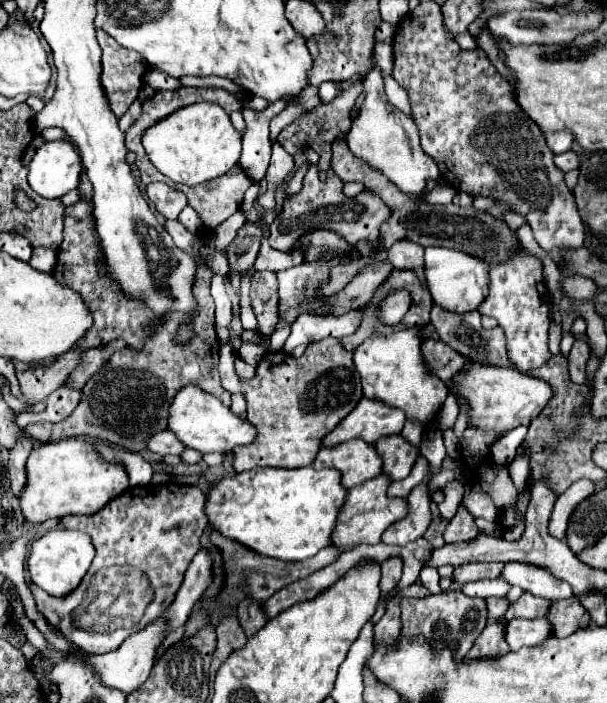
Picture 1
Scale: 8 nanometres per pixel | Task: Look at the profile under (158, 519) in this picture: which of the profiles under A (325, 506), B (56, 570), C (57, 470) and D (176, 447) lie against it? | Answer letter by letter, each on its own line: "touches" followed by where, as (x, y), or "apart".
A: touches (203, 509)
B: touches (86, 533)
C: touches (99, 509)
D: apart

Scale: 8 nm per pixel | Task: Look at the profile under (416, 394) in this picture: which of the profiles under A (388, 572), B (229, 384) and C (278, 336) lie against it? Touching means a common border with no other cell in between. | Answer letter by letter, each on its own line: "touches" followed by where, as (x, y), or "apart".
A: apart
B: touches (358, 374)
C: apart

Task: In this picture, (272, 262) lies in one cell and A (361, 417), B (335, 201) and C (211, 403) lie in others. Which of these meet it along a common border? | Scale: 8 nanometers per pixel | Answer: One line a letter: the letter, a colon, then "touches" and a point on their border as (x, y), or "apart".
A: apart
B: touches (273, 247)
C: apart

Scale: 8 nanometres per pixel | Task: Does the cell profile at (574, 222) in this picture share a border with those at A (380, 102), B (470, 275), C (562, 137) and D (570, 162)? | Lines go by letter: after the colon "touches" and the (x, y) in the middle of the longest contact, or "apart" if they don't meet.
A: touches (435, 162)
B: apart
C: touches (547, 145)
D: touches (557, 165)

